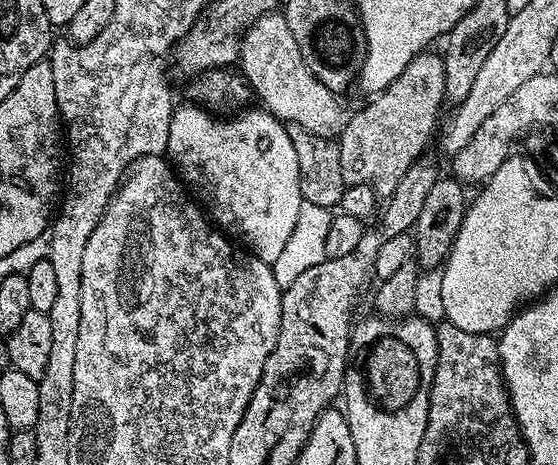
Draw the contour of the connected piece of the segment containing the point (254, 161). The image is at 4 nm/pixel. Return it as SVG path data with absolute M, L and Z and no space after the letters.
M201 106L189 107L175 107L174 117L168 130L168 146L165 150L169 163L195 193L198 191L202 195L201 203L209 219L223 233L231 237L238 236L237 243L245 251L251 256L260 258L265 264L273 266L280 258L280 254L284 254L284 246L288 246L288 238L292 238L292 230L296 230L296 218L304 202L300 194L300 174L296 170L293 155L278 156L280 122L271 112L265 110L257 110L258 112L242 110L229 118L213 120L210 117L213 115L207 109Z

